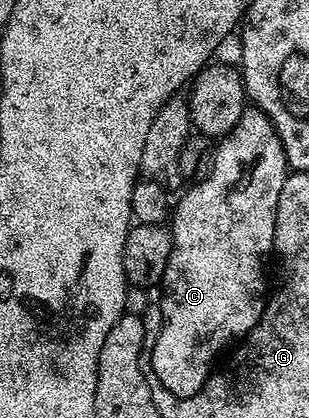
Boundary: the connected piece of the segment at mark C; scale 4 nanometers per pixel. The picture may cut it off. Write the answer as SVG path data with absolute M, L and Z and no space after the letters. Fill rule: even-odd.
M256 106L246 107L244 114L239 118L239 122L232 128L226 136L220 137L213 154L213 167L209 169L209 176L205 180L198 180L181 196L181 201L176 201L175 207L171 212L171 231L173 233L173 245L171 246L171 258L167 262L167 270L163 281L165 288L165 297L159 301L161 309L161 329L159 330L159 342L155 342L155 350L147 358L148 367L155 370L155 375L159 377L159 382L171 390L171 394L176 396L193 396L200 388L207 383L211 373L214 371L213 363L217 360L217 355L228 349L234 342L240 341L249 335L259 322L259 318L265 312L267 303L267 288L265 292L265 255L274 251L273 239L275 238L275 214L277 213L277 203L279 194L283 190L283 182L289 175L291 169L285 151L283 142L275 130L275 126L269 120L266 112L262 112Z

